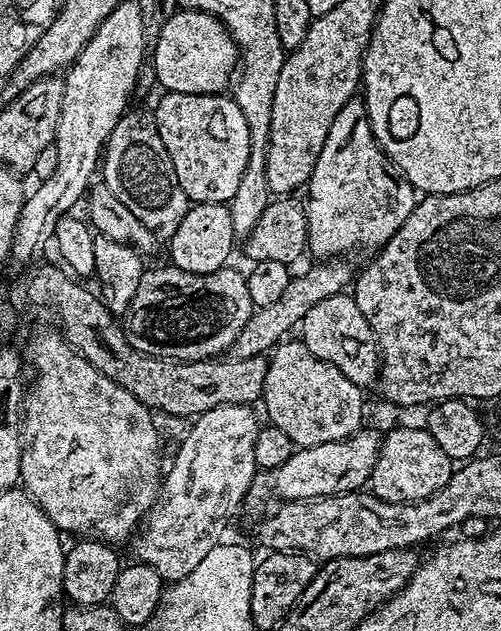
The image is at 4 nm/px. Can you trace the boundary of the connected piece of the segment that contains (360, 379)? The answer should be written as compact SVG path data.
M341 293L334 297L326 297L326 301L318 301L310 313L299 323L299 338L322 361L334 365L338 373L350 377L354 385L368 389L371 383L377 382L380 373L380 346L376 343L374 329L362 317L355 298L351 294Z

